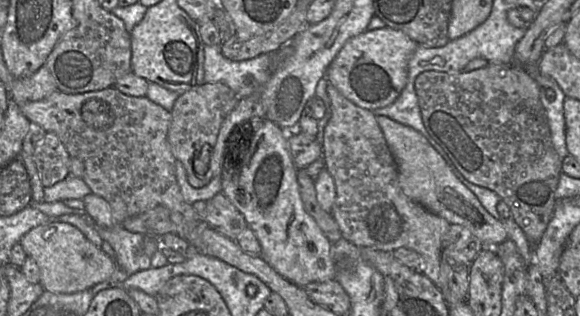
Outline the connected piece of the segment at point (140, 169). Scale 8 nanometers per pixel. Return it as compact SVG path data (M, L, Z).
M115 87L77 94L56 90L43 100L25 102L19 108L31 123L38 124L46 132L55 133L69 155L83 163L82 180L93 194L109 203L114 224L122 224L127 217L158 205L167 207L171 212L179 212L187 221L202 219L193 206L184 201L176 179L176 159L167 139L171 113L146 96L129 96Z

